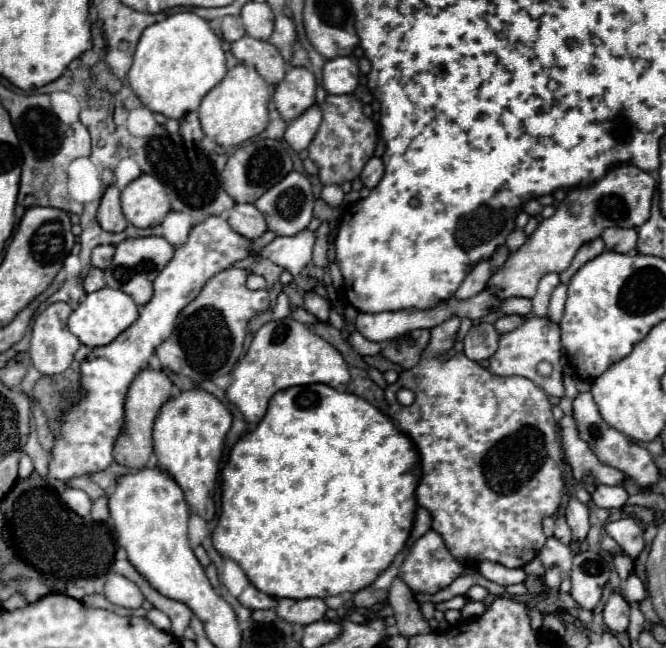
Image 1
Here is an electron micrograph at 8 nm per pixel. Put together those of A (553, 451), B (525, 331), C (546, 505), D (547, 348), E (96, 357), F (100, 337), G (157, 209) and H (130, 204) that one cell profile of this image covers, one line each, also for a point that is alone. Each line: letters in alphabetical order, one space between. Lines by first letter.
A C
B D
E
F
G H

